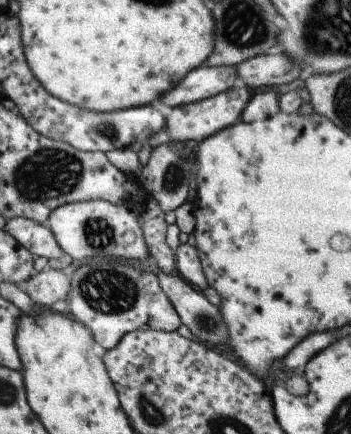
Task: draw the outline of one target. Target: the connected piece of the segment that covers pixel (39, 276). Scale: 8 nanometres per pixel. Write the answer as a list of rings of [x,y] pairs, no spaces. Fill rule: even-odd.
[[[46,268],[32,275],[19,286],[37,305],[49,307],[65,299],[70,288],[69,276],[59,270]]]

